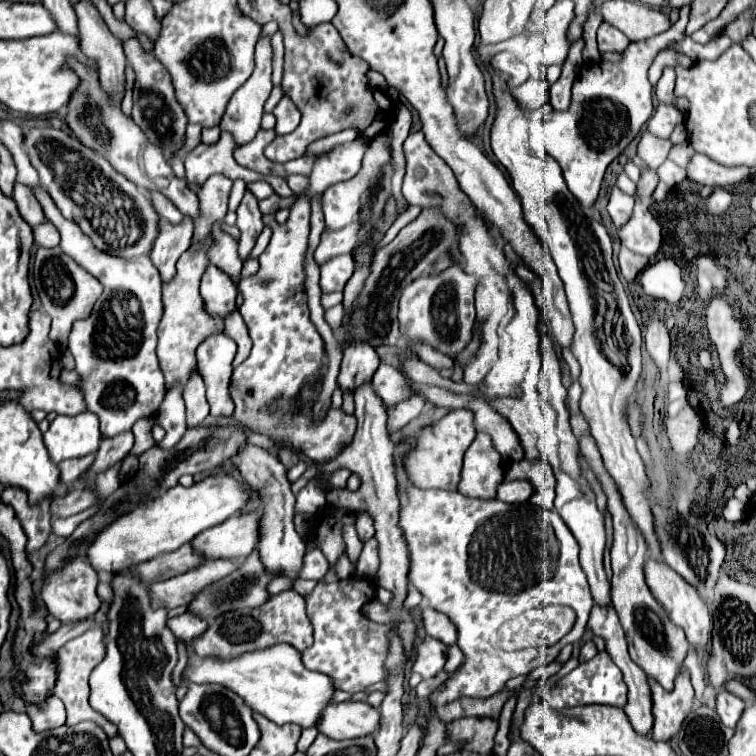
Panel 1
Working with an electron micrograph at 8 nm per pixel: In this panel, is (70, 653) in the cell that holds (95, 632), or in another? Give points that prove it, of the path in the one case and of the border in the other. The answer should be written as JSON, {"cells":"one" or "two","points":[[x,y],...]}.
{"cells":"one","points":[[83,651]]}

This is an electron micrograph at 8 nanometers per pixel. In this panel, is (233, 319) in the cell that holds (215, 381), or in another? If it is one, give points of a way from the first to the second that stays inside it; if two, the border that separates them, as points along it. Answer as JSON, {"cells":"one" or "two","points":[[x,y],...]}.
{"cells":"two","points":[[223,332],[226,332],[226,335],[228,335],[228,337],[231,337],[236,342],[237,345],[236,356],[232,361],[233,368]]}

